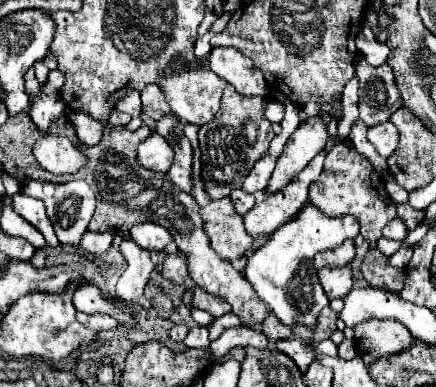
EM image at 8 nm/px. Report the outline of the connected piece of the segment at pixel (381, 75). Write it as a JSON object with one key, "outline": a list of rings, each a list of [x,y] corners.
{"outline":[[[362,57],[356,63],[356,75],[360,79],[360,119],[368,127],[388,121],[390,115],[402,107],[392,69],[388,65],[370,67]]]}

